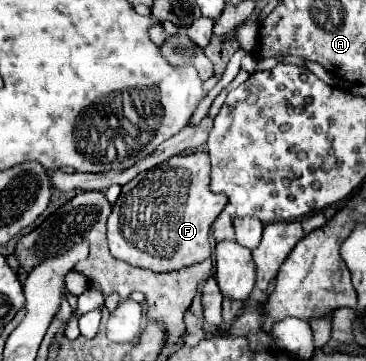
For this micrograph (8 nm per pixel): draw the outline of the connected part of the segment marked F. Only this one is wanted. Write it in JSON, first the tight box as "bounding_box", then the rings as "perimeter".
{"bounding_box":[108,153,226,271],"perimeter":[[[206,153],[176,155],[122,187],[108,217],[108,247],[116,259],[150,271],[178,271],[210,257],[214,219],[226,207],[226,197],[210,191],[210,159]]]}

